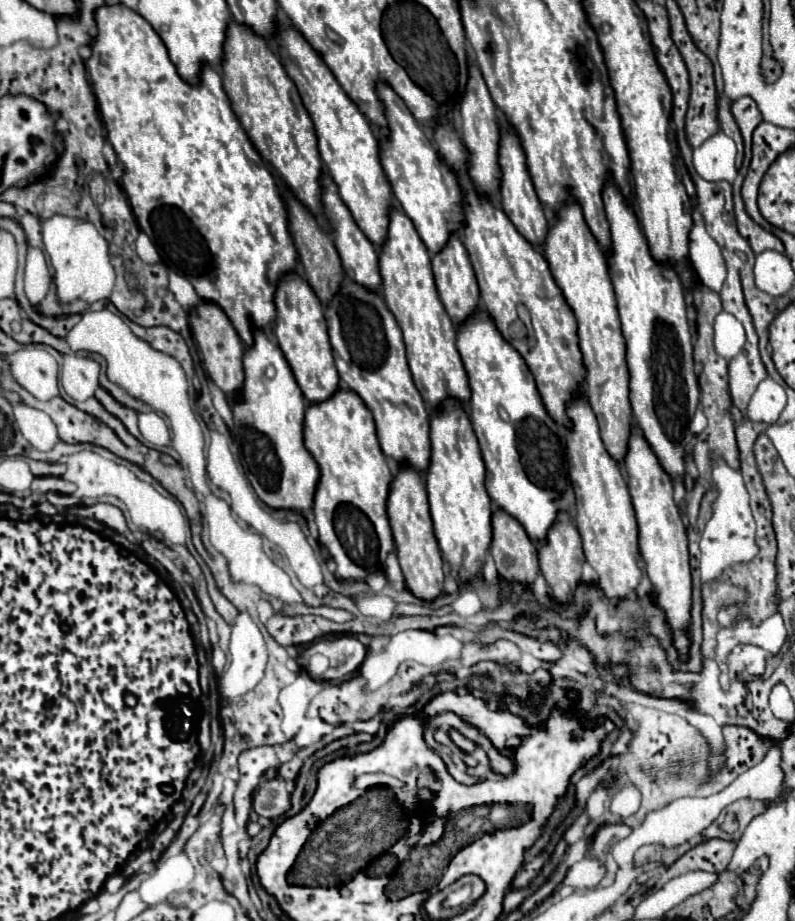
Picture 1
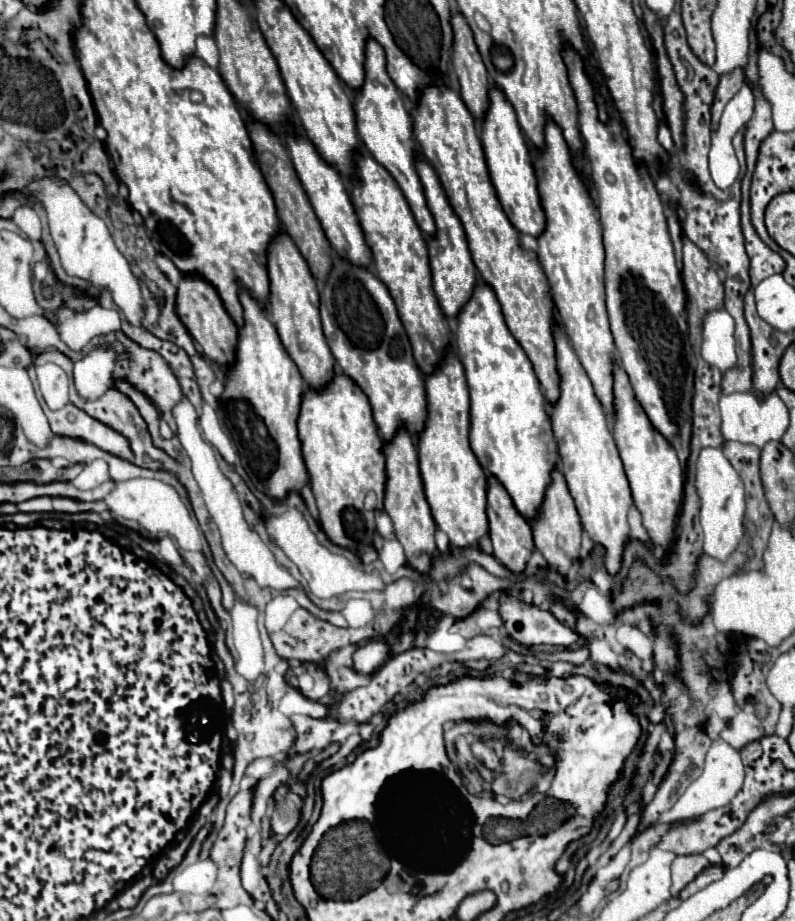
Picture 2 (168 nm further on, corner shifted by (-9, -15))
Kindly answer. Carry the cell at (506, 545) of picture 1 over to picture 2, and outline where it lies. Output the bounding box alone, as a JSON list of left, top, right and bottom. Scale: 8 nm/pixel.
[488,477,534,575]

